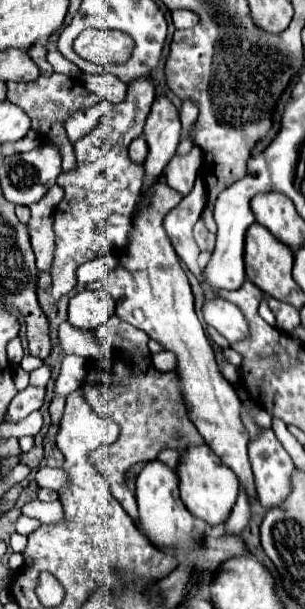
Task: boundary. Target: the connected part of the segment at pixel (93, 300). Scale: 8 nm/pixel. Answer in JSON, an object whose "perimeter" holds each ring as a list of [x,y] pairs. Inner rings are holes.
{"perimeter":[[[107,289],[81,291],[69,301],[69,323],[79,329],[99,329],[115,311],[115,301]]]}

